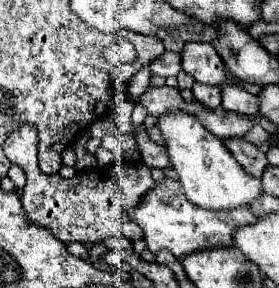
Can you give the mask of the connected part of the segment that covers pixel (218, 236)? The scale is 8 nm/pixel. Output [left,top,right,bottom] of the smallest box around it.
[129,179,257,259]

